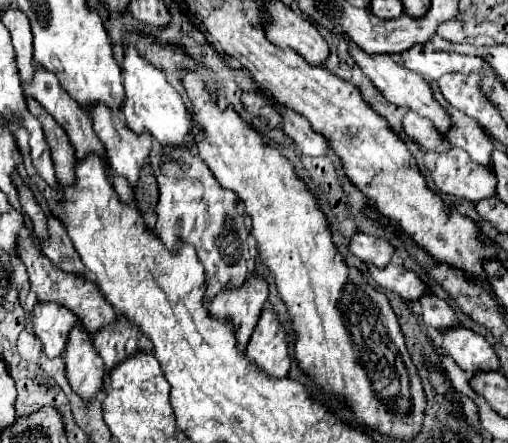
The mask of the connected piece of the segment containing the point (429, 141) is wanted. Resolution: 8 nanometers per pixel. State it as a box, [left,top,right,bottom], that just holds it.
[404,110,444,152]

